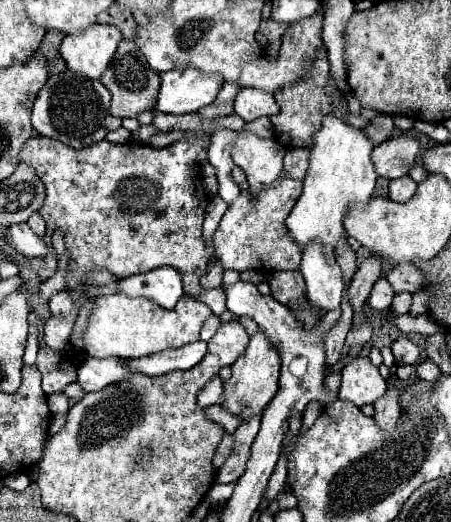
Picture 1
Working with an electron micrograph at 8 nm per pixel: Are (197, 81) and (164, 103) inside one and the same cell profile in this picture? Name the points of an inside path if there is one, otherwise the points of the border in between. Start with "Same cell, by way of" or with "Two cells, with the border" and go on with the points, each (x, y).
Same cell, by way of (185, 93)

